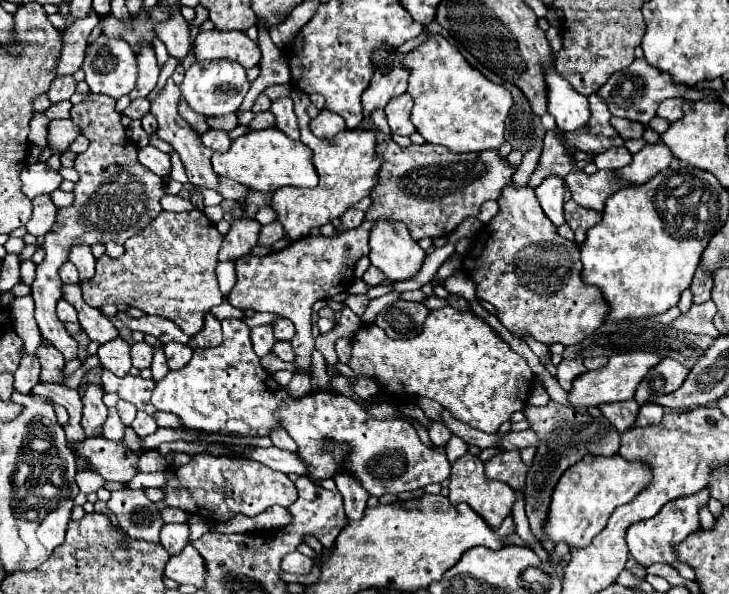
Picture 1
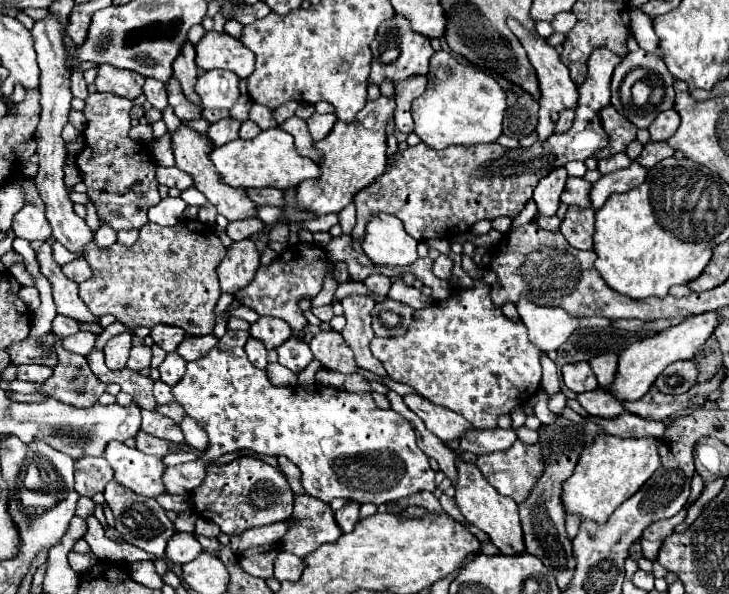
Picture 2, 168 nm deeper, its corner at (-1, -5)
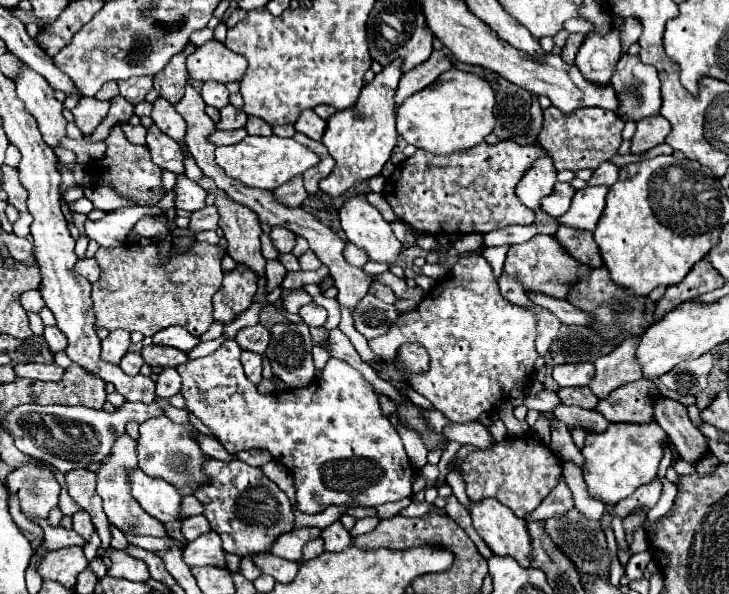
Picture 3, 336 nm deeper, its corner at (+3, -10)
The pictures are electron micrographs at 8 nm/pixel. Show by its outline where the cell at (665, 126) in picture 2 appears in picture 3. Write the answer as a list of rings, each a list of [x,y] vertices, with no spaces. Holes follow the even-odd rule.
[[[653,115],[647,119],[637,121],[637,131],[631,139],[631,153],[633,155],[641,155],[645,151],[649,151],[651,147],[657,147],[665,141],[665,137],[669,135],[671,127],[667,123],[667,119],[663,119],[661,115]]]

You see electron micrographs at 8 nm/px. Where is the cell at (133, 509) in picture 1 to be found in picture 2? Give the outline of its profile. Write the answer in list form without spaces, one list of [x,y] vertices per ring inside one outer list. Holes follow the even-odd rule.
[[[111,480],[105,488],[105,500],[111,506],[113,514],[115,514],[115,528],[119,530],[123,542],[133,544],[145,552],[151,552],[157,556],[157,574],[163,576],[167,572],[167,564],[163,560],[165,556],[165,544],[167,538],[175,532],[173,522],[167,518],[165,510],[153,500],[153,498],[145,498],[145,496],[137,496],[131,490],[123,490],[123,486],[119,486],[115,480]]]

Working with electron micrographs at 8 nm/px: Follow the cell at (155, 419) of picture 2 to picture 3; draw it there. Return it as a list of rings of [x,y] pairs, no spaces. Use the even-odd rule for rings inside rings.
[[[165,415],[147,419],[139,425],[139,439],[137,439],[137,457],[139,467],[149,477],[157,477],[167,481],[173,487],[191,487],[197,489],[201,485],[207,485],[207,475],[203,473],[205,465],[205,453],[199,449],[195,427],[191,423],[175,423],[167,419]]]

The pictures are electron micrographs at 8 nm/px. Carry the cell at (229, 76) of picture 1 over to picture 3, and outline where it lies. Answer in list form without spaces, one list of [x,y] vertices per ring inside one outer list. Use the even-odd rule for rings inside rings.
[[[215,81],[203,83],[201,97],[207,105],[211,105],[215,109],[223,109],[225,105],[229,105],[229,91],[223,83],[215,83]]]

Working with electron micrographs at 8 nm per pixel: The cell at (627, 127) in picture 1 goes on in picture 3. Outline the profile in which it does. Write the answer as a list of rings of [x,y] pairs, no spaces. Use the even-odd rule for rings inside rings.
[[[551,105],[543,111],[543,127],[541,127],[537,141],[553,159],[553,165],[557,171],[597,169],[599,163],[611,159],[617,153],[621,145],[623,125],[625,123],[619,115],[601,107],[581,107],[573,113],[563,113]]]

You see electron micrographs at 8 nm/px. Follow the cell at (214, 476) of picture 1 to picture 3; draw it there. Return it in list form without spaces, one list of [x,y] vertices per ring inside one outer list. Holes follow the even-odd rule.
[[[209,459],[205,463],[205,475],[209,477],[211,483],[199,487],[195,491],[195,497],[203,503],[203,507],[205,507],[203,515],[209,519],[211,529],[215,533],[219,533],[219,537],[223,541],[223,549],[227,553],[235,553],[239,557],[245,557],[245,555],[251,555],[251,553],[265,553],[265,551],[271,551],[271,547],[273,547],[273,543],[277,541],[279,535],[293,531],[295,515],[293,515],[293,509],[291,509],[291,501],[273,481],[269,481],[263,475],[263,471],[259,467],[251,467],[251,465],[247,465],[239,459],[235,459],[231,463]]]

